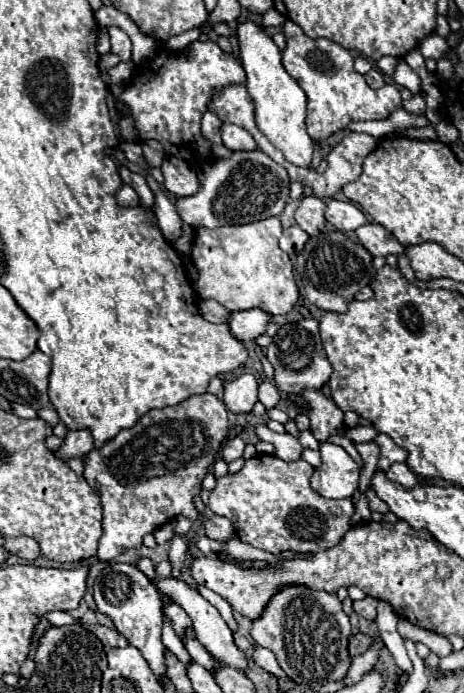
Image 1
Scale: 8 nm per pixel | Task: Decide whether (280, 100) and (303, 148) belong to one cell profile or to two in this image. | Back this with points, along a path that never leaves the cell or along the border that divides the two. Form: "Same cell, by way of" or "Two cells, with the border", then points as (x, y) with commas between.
Same cell, by way of (281, 127)

